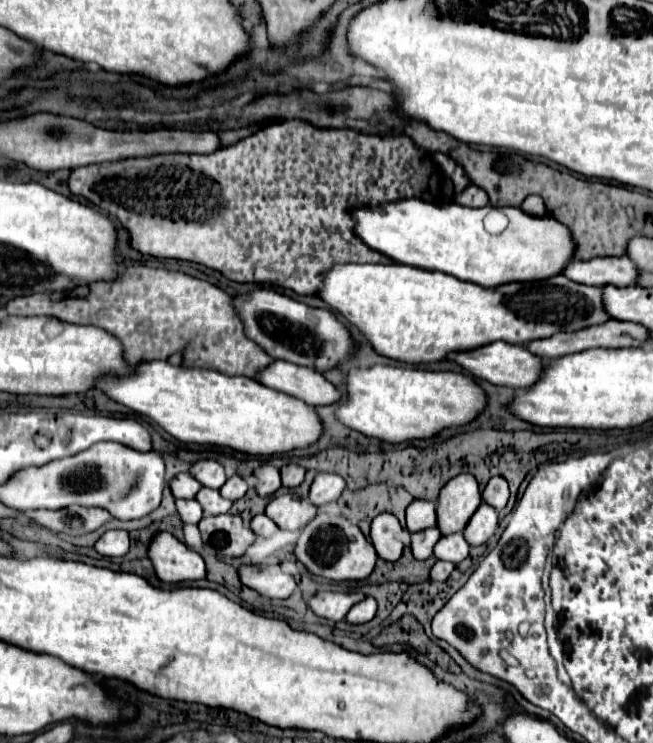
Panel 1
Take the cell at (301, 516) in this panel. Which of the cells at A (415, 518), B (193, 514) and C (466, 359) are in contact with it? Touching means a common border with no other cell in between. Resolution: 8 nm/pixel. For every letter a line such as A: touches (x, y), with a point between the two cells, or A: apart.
A: apart
B: apart
C: apart

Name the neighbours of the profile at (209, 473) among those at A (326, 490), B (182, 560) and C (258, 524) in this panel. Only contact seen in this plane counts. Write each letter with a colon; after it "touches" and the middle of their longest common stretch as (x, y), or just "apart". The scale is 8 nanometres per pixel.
A: apart
B: apart
C: apart

